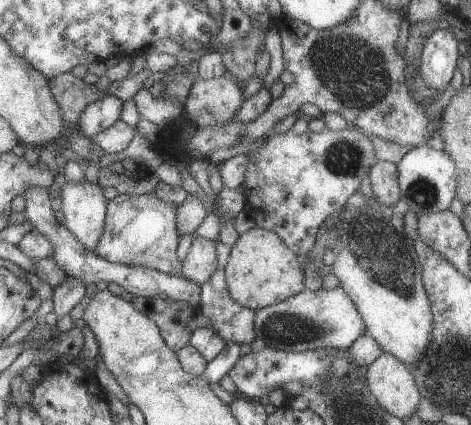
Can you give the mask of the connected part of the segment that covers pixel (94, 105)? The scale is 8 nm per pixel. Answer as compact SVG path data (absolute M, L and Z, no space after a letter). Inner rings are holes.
M103 95L100 99L94 100L80 114L77 129L89 139L108 129L119 119L121 104L122 102L113 95Z

